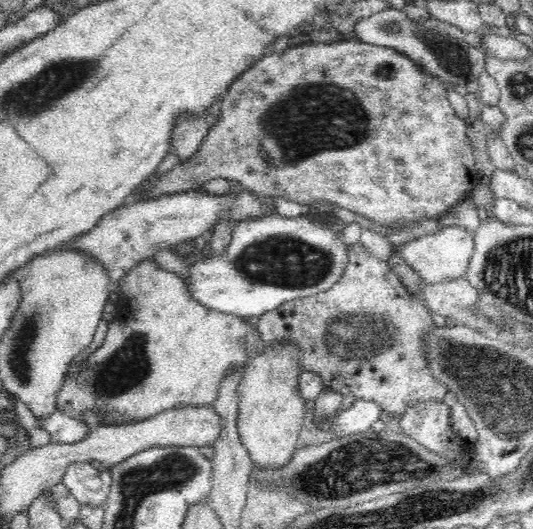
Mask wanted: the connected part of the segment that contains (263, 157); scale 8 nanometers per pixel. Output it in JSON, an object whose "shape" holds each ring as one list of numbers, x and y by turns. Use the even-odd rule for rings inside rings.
{"shape":[[346,39,342,42,330,42,329,44,321,43,321,42,311,42,304,43,298,46,292,45,292,47,288,47,288,49,282,50,281,53,274,52,270,53,270,55,264,55,252,69,248,69,242,77,238,77,230,85,229,89,224,95,224,99,220,101,220,113,216,123,210,128,208,135,202,139,202,145,200,145,201,149,198,153,195,154,195,157,192,157,190,160,186,162,179,163,174,167,171,171,160,175,158,179,155,177,151,180,152,184,149,186,145,194,142,194,142,199,151,200,162,197,162,194,174,194,174,193,184,193,188,192,192,189,198,189,201,186,204,186,208,181,213,181,217,178,228,179,230,181,238,182,244,189,250,190,252,193,255,193,258,197,267,197,270,199,274,198,284,198,290,201,294,201,296,203,301,203,302,205,310,205,310,203,318,203,320,201,328,202,336,207,340,207,340,209,346,209,351,211,352,213,356,213,358,215,362,215,368,220,372,220,376,224,384,224,384,226,390,226,391,224,400,224,401,222,416,222,418,220,422,220,423,218,440,218,442,215,446,214,452,205,456,205,456,203,460,203,460,201,468,200,471,195,470,193,481,184,481,175,478,172,476,166,476,159,474,158,472,144,470,144,470,138,468,133,468,122,462,119,460,115,456,114,456,111,452,108,450,101,448,100,448,92,446,91,446,86,444,83,440,82,440,80,434,78,431,73,423,70,414,60,410,59,408,56,401,54,399,51,392,49,390,47,380,47,379,45,370,45,368,43,362,43,357,41,356,39]]}

